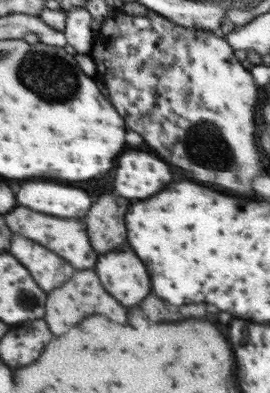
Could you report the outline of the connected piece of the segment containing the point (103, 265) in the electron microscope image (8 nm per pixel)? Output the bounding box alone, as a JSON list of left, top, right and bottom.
[95,246,151,306]

